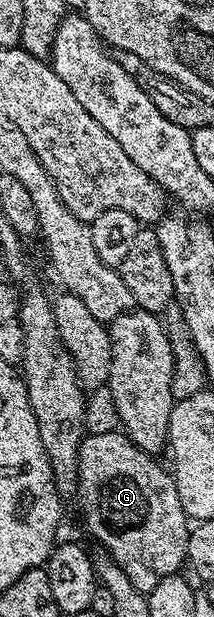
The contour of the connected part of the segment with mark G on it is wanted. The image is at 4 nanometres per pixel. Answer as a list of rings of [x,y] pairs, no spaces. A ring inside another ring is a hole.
[[[124,431],[86,435],[79,446],[79,474],[75,501],[81,507],[85,528],[98,540],[100,547],[115,558],[115,562],[135,582],[139,591],[148,594],[163,582],[163,578],[178,575],[189,554],[191,520],[186,516],[176,494],[176,482],[168,471],[156,464],[150,453],[131,442]]]

